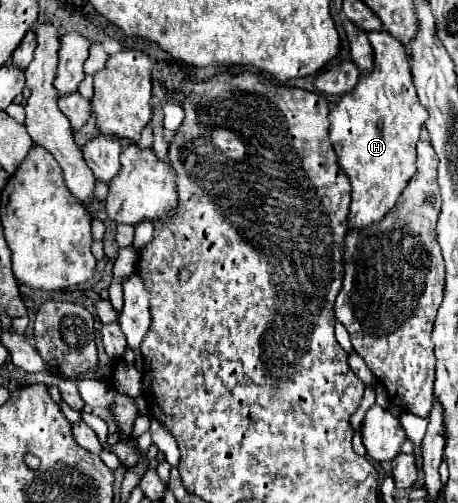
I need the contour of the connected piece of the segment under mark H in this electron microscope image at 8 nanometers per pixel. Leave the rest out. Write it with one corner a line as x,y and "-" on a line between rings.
389,32
369,34
375,52
375,70
363,74
353,92
329,114
329,138
339,160
339,168
351,182
351,208
347,216
349,230
367,228
395,208
403,188
415,174
415,144
427,112
419,102
411,80
411,68
405,48

